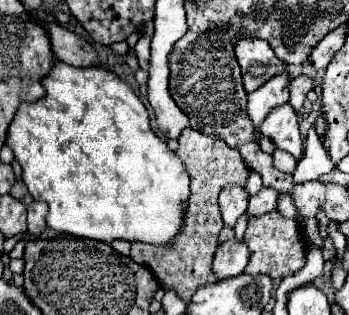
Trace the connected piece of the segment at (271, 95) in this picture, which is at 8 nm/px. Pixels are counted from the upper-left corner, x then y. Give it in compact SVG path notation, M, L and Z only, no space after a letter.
M277 75L273 79L269 79L265 85L261 85L259 89L255 89L253 93L249 93L247 97L247 117L251 119L255 131L255 139L261 139L261 131L259 125L265 121L265 117L269 115L271 109L287 103L287 83L289 83L289 75Z

